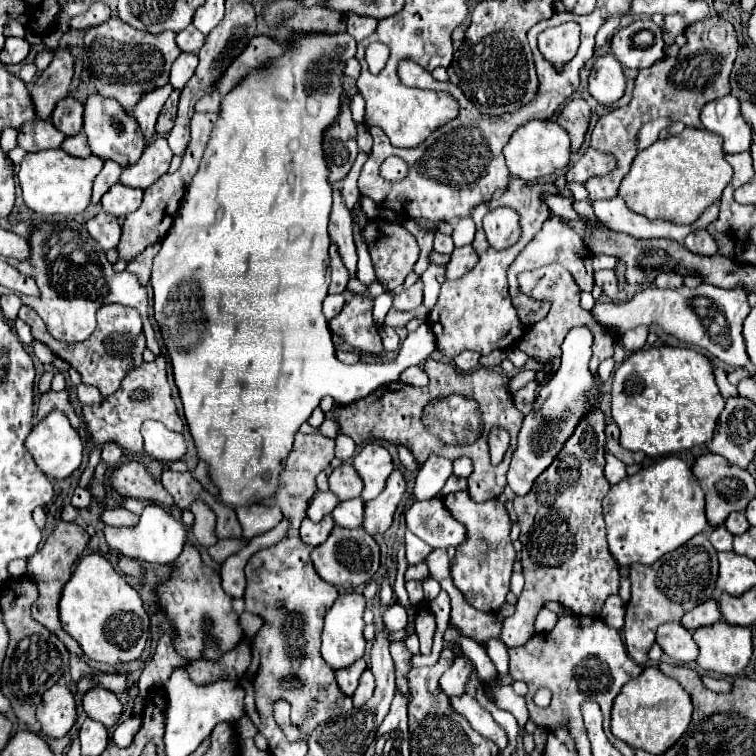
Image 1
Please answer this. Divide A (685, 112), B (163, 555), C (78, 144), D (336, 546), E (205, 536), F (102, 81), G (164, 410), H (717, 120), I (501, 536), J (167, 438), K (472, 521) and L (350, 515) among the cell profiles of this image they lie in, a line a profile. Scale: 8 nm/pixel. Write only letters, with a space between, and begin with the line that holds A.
A
B
C
D
E
F
G
H
I K
J
L

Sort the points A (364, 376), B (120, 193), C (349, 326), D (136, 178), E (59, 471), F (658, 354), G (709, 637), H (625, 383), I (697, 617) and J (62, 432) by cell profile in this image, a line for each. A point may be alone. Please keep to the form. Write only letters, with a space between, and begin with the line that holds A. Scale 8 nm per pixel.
A
B
C
D
E J
F H
G
I

